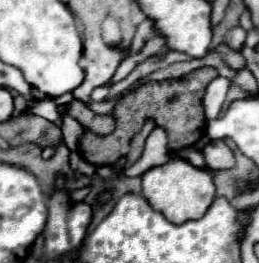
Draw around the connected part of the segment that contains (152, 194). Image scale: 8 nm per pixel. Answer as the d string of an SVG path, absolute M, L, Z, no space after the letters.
M173 159L143 173L143 197L155 211L163 213L167 221L173 225L183 225L185 221L201 219L205 215L215 199L215 185L209 171L197 169L183 159Z

